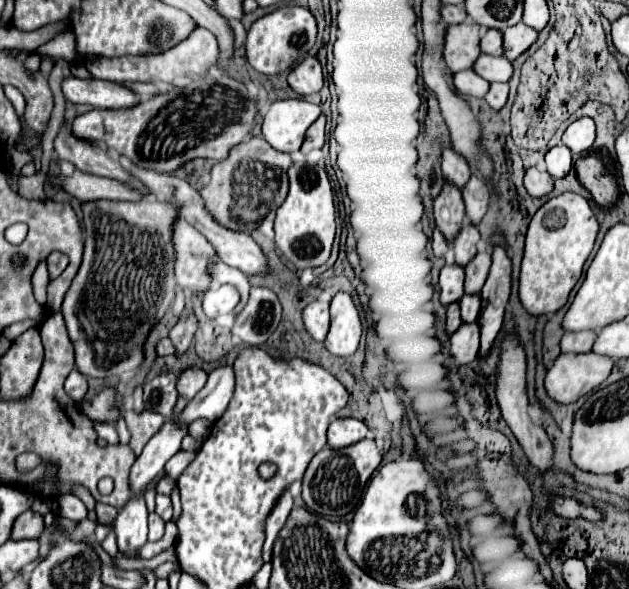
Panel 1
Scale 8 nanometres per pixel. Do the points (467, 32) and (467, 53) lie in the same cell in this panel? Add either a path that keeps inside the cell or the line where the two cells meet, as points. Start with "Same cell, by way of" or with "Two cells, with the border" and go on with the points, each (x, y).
Same cell, by way of (470, 43)

